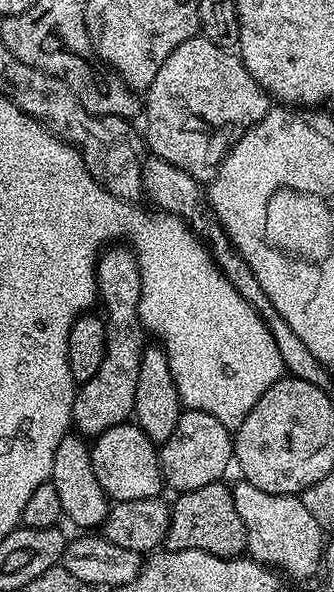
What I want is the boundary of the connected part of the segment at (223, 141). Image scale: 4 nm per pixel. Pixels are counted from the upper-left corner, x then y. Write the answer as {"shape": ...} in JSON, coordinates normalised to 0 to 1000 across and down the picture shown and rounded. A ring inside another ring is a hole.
{"shape":[[[584,63],[527,76],[527,83],[503,90],[503,103],[479,110],[467,137],[455,137],[455,144],[431,157],[437,247],[458,267],[503,272],[503,279],[527,279],[527,285],[551,285],[551,292],[563,292],[578,302],[626,306],[641,301],[644,285],[665,280],[680,252],[698,248],[746,215],[763,215],[811,186],[811,162],[751,130],[722,98],[698,84]]]}

